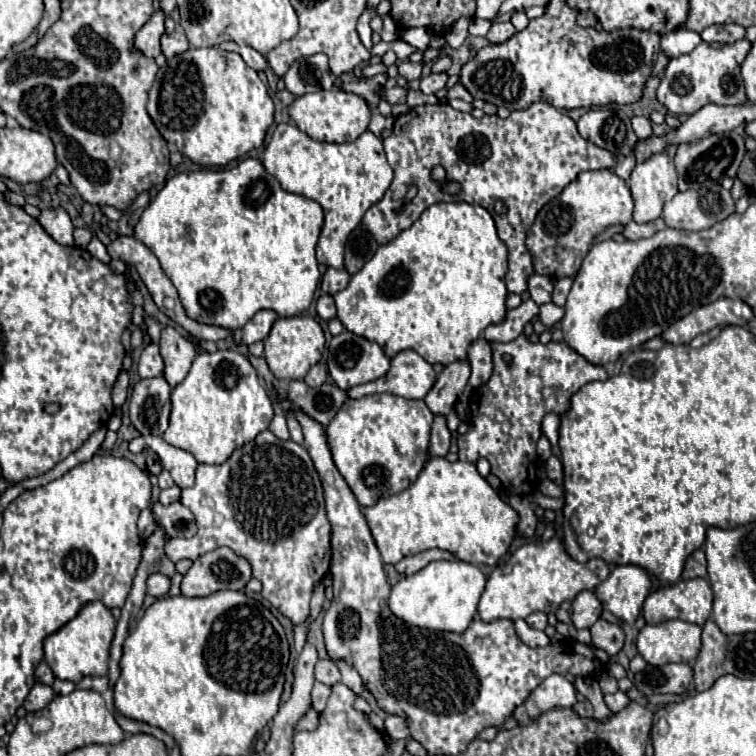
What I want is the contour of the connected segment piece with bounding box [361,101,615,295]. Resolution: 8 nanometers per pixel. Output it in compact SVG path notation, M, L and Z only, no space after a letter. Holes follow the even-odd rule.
M543 101L533 103L525 111L513 111L507 119L499 119L497 115L475 119L471 113L455 111L447 103L413 107L395 119L393 135L383 139L383 145L395 179L385 197L365 213L361 223L363 229L383 245L411 227L411 223L433 203L465 201L481 205L495 219L497 233L509 249L505 283L509 293L515 295L527 289L527 279L535 273L533 257L525 247L525 235L539 209L557 197L581 171L611 169L615 165L613 153L585 141L571 117ZM435 165L447 171L447 179L461 179L459 195L447 195L443 183L431 179L431 169ZM411 185L417 187L417 197L409 205L403 205L403 197ZM497 199L505 203L505 213L493 209Z

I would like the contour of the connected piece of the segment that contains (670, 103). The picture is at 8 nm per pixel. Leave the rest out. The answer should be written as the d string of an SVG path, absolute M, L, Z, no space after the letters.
M746 38L732 44L699 43L691 53L669 61L665 77L657 89L657 99L673 115L693 115L703 105L745 105L745 89L740 65L749 53L751 42Z

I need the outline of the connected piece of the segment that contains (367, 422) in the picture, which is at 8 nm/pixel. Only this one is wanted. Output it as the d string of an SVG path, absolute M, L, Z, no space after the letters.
M389 393L347 399L325 427L333 461L351 487L361 507L371 507L383 497L397 495L413 485L427 463L433 413L423 401L411 401Z

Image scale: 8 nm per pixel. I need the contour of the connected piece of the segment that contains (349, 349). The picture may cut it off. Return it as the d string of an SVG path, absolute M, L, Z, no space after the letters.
M343 331L329 343L327 365L335 385L349 389L387 375L391 361L377 343Z

